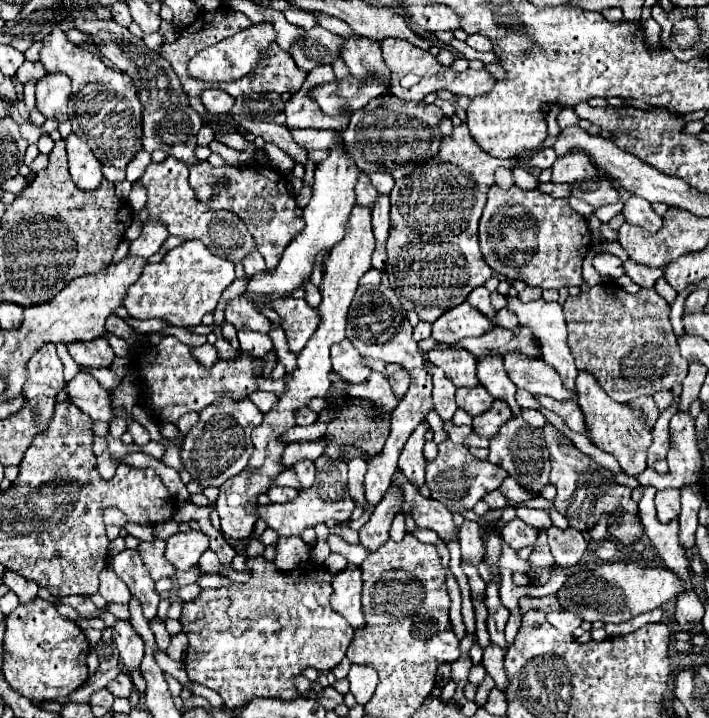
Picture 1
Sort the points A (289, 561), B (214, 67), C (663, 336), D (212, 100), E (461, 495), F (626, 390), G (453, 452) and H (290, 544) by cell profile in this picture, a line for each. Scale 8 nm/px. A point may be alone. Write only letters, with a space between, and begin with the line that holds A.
A H
B
C F
D
E G

